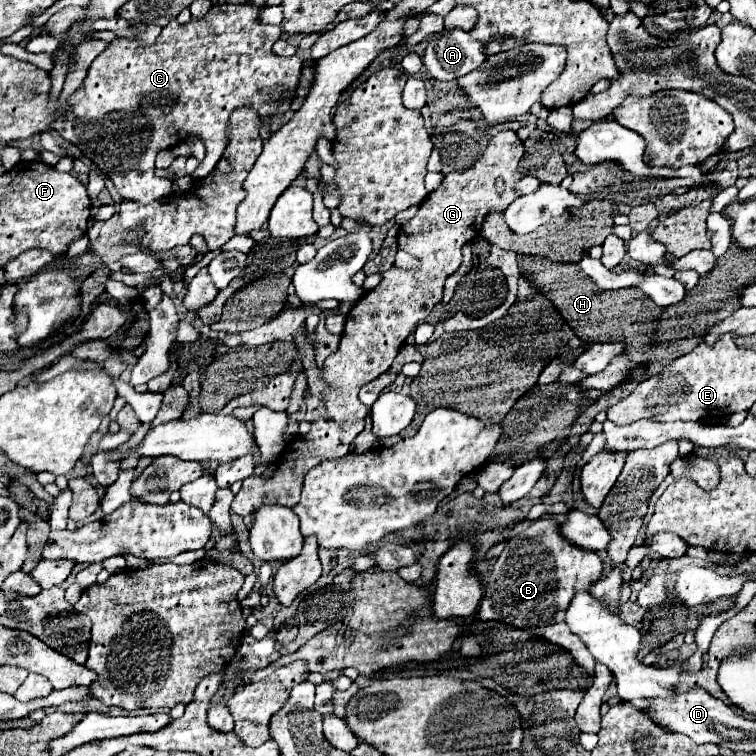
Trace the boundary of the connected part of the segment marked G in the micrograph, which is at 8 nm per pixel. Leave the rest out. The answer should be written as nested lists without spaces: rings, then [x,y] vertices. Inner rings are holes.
[[[506,130],[490,138],[484,156],[480,156],[468,170],[450,172],[444,176],[442,186],[426,196],[418,206],[418,214],[400,228],[398,246],[420,260],[416,270],[404,270],[392,266],[382,272],[382,280],[376,288],[368,290],[348,312],[344,332],[340,338],[338,352],[330,354],[324,360],[324,366],[318,370],[322,380],[324,408],[330,420],[350,422],[366,418],[370,412],[368,406],[360,404],[358,390],[370,380],[384,374],[392,360],[398,354],[398,348],[406,336],[426,320],[434,304],[442,300],[442,288],[448,274],[460,266],[460,248],[462,244],[478,236],[482,222],[490,210],[504,212],[519,195],[515,185],[525,176],[520,168],[522,142],[516,132]],[[494,178],[505,178],[506,189],[503,194],[496,194]]]

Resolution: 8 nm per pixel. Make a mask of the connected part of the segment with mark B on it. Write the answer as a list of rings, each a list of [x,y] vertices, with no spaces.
[[[540,518],[532,522],[520,536],[506,542],[506,548],[486,578],[478,616],[480,620],[500,620],[510,626],[524,628],[534,636],[558,644],[572,652],[576,664],[586,668],[588,674],[594,674],[592,654],[588,652],[586,644],[564,624],[564,608],[576,592],[588,590],[590,584],[600,576],[602,562],[596,552],[570,544],[560,532],[560,522],[552,518]]]

